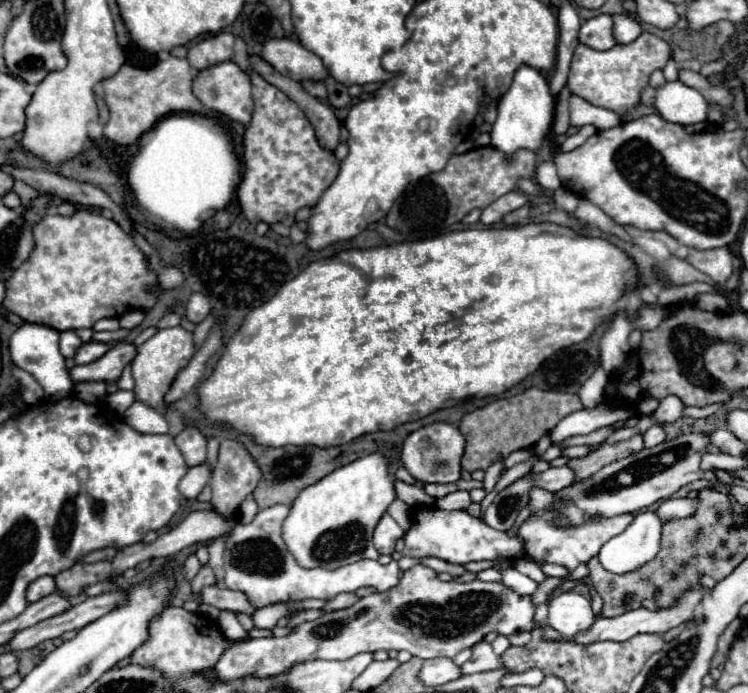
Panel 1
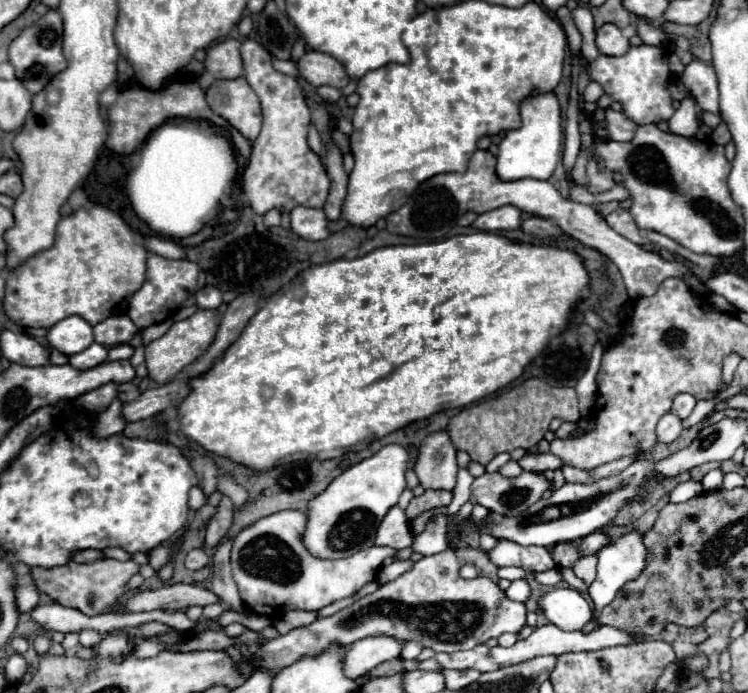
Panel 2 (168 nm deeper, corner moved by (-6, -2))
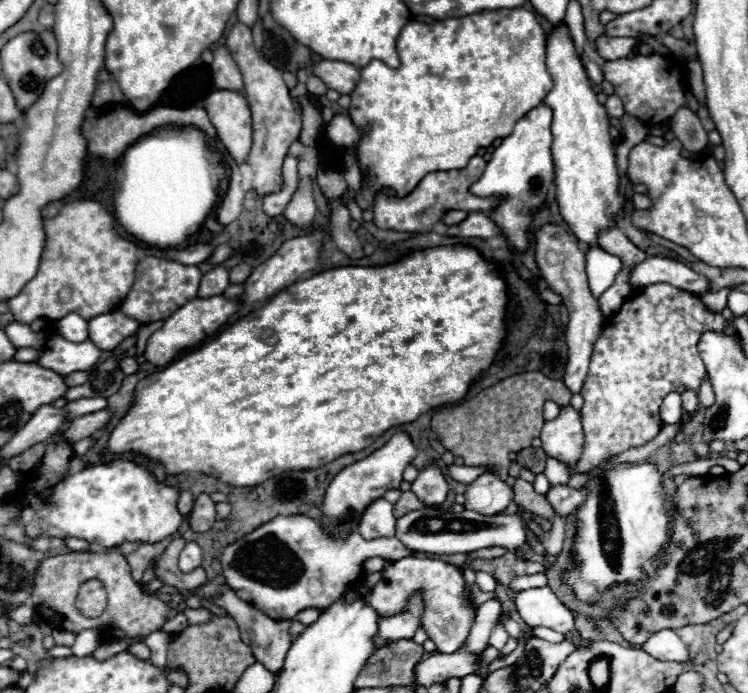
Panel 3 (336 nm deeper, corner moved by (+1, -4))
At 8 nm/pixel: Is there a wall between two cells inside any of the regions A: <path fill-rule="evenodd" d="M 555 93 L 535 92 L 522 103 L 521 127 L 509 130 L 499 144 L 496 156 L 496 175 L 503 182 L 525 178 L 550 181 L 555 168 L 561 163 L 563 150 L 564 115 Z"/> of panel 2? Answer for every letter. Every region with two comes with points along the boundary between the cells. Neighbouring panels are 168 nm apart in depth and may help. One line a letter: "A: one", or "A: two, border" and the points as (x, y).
A: one

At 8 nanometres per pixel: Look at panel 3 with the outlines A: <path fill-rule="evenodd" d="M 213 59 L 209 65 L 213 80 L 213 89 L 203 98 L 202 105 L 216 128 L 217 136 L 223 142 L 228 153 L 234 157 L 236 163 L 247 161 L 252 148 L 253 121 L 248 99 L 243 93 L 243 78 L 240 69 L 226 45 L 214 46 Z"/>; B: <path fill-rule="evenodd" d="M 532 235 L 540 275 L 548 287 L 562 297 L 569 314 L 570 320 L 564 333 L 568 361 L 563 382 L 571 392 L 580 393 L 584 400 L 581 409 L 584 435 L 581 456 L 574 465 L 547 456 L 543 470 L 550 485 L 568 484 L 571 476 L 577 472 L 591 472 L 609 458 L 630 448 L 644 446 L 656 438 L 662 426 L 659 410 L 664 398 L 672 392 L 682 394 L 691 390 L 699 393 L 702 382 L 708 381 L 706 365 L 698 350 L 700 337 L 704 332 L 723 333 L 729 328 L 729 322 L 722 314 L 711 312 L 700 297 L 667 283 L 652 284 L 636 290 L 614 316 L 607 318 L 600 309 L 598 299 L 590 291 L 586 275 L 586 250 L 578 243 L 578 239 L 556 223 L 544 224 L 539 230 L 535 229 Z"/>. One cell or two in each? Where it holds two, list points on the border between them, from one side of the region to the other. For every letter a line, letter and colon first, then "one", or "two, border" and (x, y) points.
A: two, border (213, 87), (228, 89), (242, 91)
B: two, border (608, 318), (593, 344), (587, 372), (580, 392)

